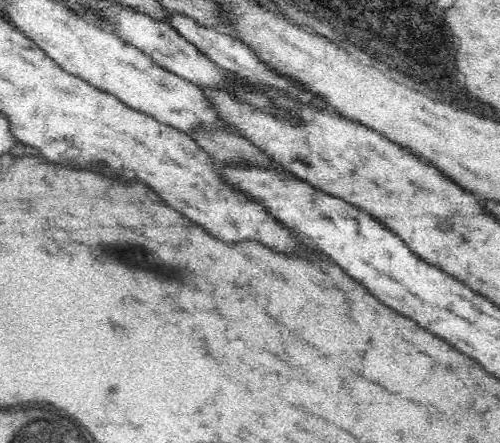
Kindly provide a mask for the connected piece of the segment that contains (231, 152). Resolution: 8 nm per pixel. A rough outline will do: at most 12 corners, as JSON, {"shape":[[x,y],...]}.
{"shape":[[229,129],[189,135],[217,163],[285,171]]}

